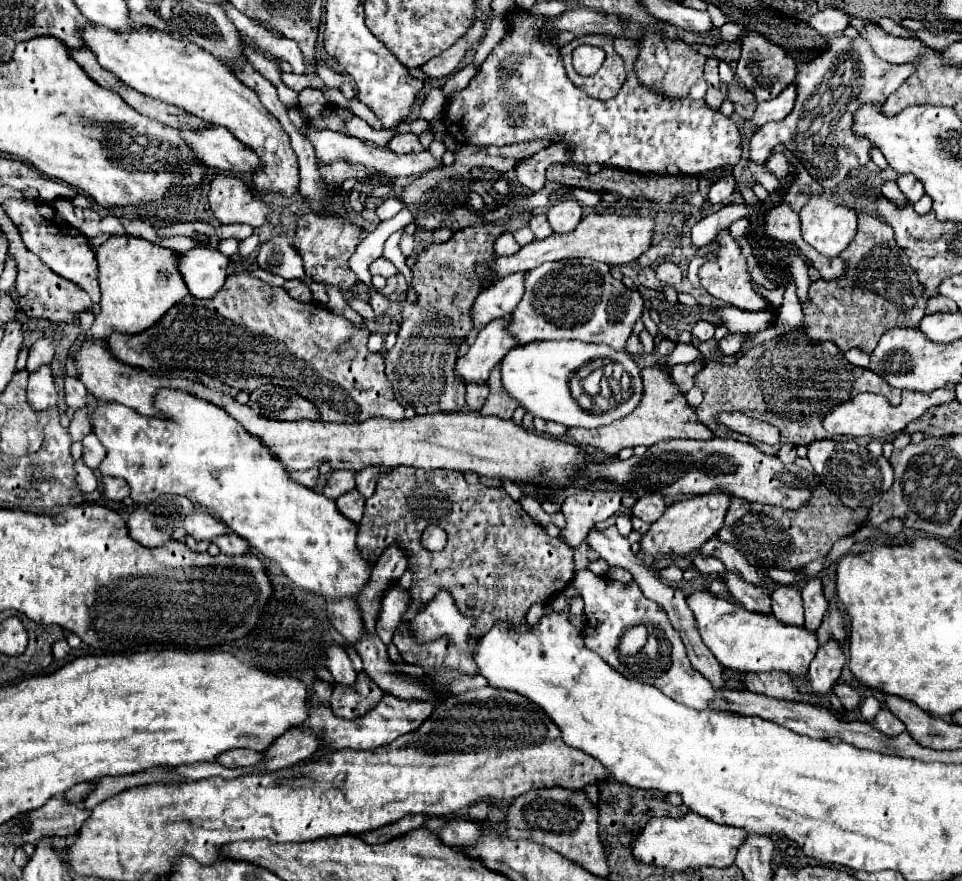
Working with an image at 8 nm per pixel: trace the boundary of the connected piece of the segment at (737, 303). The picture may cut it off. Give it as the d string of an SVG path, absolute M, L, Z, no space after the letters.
M721 230L717 236L715 236L715 242L719 244L719 248L713 250L713 258L707 260L701 268L699 268L699 278L701 278L701 284L703 288L713 296L713 298L719 298L735 308L741 308L741 310L749 310L749 312L759 312L759 310L765 310L769 306L769 302L757 294L751 286L753 278L751 278L751 272L749 272L749 266L747 266L747 258L741 254L741 244L729 234L729 230Z

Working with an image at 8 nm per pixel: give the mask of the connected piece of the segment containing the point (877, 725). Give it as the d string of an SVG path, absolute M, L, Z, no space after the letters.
M881 708L879 714L871 720L870 724L879 732L883 732L885 736L897 736L897 734L905 732L903 722L897 716L893 716L887 708Z

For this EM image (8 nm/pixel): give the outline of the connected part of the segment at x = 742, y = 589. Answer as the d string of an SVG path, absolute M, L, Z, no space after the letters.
M729 570L723 574L723 578L725 578L725 584L727 584L729 594L737 602L741 602L747 610L751 610L751 612L765 612L765 614L771 612L769 590L765 590L763 586L749 584L743 578L737 578L737 574L733 574Z

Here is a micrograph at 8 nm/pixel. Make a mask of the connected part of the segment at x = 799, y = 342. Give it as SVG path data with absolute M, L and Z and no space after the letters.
M791 332L787 336L763 342L747 350L733 366L707 362L697 374L695 386L699 386L705 394L705 400L697 408L697 416L715 434L719 428L717 414L741 412L775 426L781 434L781 444L793 446L829 438L821 426L823 414L847 402L847 398L853 398L855 394L885 392L885 396L891 396L891 404L899 402L897 390L883 382L883 378L879 378L875 372L849 364L833 344L813 342L803 332Z

